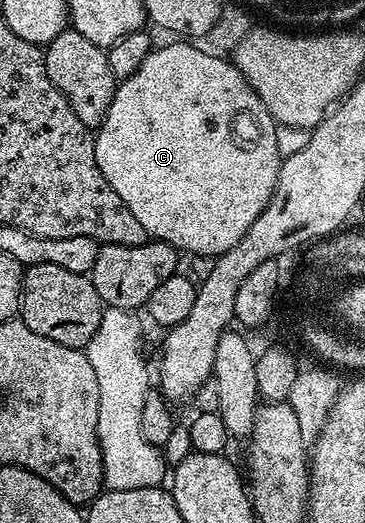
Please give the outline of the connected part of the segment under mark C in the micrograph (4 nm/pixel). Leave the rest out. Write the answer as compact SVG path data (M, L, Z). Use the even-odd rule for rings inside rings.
M191 41L171 42L175 43L167 43L164 47L156 46L149 53L149 57L145 57L141 69L137 69L137 73L133 73L133 77L122 80L116 86L115 96L109 105L109 113L105 117L105 121L100 123L97 128L95 156L101 173L105 173L105 181L109 181L109 185L113 185L117 197L121 197L121 201L125 201L125 205L129 205L129 213L133 213L133 217L137 217L137 221L141 221L141 225L145 225L148 236L152 240L168 243L170 247L174 247L180 253L188 251L191 255L218 257L224 255L229 249L233 249L233 245L237 245L237 241L241 241L241 237L245 237L249 225L253 225L253 221L257 221L257 217L261 217L265 205L269 205L269 197L274 193L277 185L281 162L281 156L277 149L277 133L275 132L277 124L261 101L261 97L251 88L249 81L245 81L245 77L235 68L234 62L230 58L222 59L219 55L210 55L209 52L194 47L191 44L194 42Z

